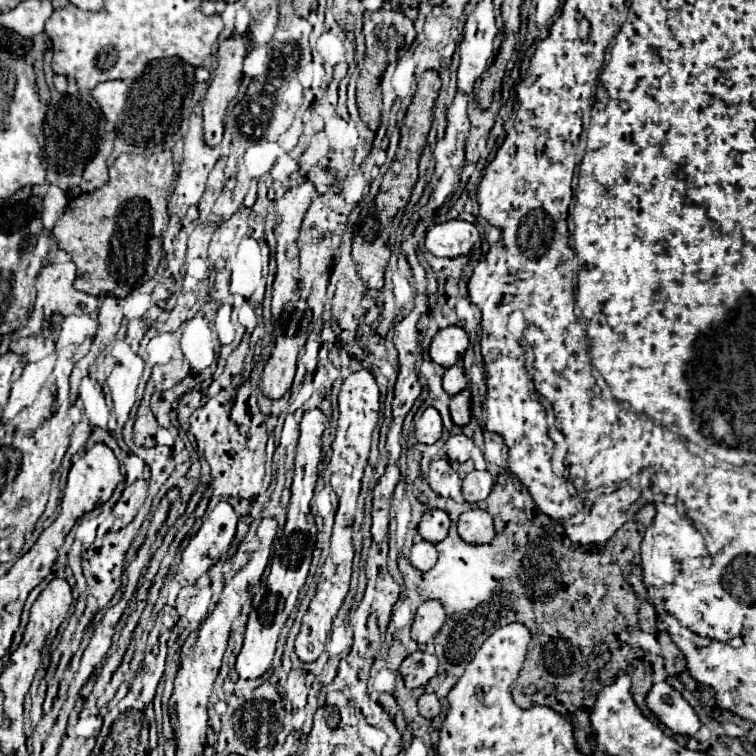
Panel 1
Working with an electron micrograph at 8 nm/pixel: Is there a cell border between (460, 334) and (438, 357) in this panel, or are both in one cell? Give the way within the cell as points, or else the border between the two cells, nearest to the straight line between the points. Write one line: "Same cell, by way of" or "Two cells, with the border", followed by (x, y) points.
Same cell, by way of (449, 349)

